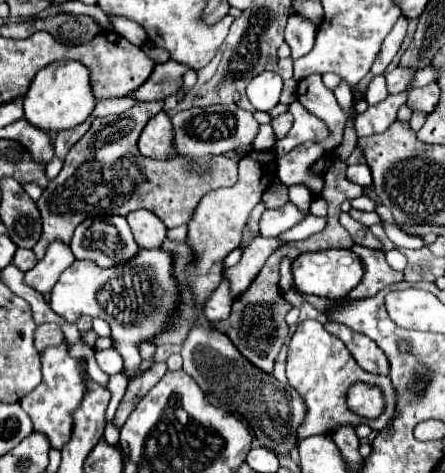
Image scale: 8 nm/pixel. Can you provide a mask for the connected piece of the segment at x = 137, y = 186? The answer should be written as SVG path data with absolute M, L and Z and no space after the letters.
M163 101L139 103L133 109L93 119L91 129L71 147L65 157L61 173L49 181L49 187L41 195L41 219L43 233L33 247L37 259L45 257L51 241L63 241L69 245L73 231L79 223L97 215L129 215L137 209L153 211L167 227L179 227L191 221L199 199L217 187L231 187L237 183L237 161L253 147L239 147L233 159L217 155L211 159L209 173L190 173L191 162L182 156L173 161L155 161L143 157L137 149L139 135L147 121L163 109Z

